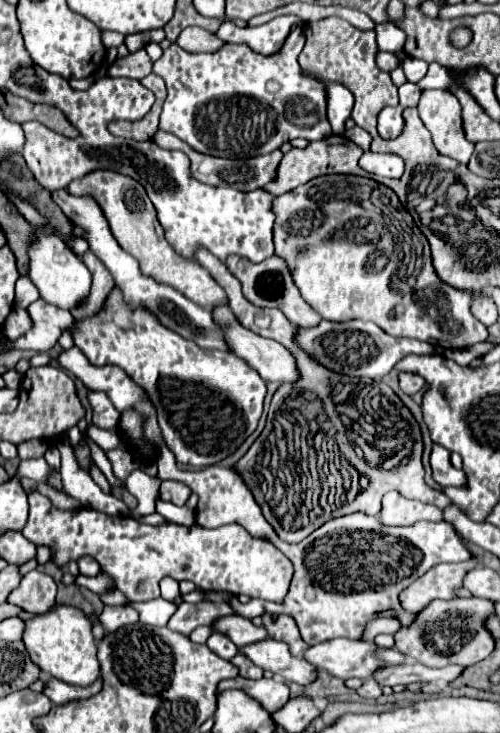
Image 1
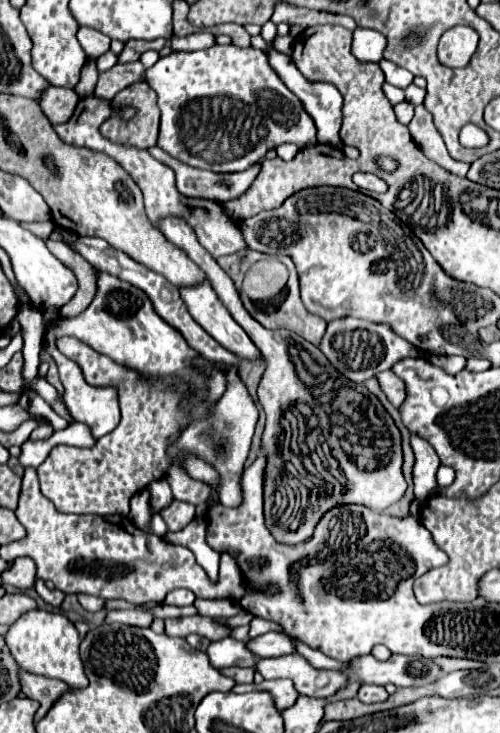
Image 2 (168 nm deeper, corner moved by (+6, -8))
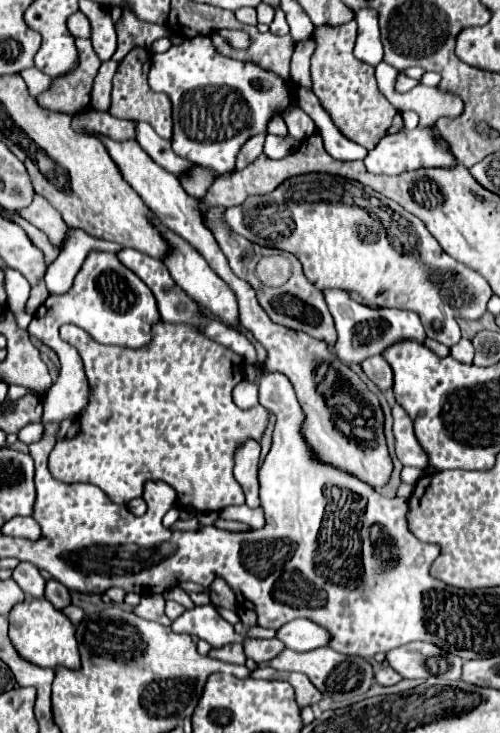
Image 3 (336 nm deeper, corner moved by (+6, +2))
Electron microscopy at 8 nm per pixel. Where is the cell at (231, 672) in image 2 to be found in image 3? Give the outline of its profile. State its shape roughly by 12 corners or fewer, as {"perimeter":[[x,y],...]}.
{"perimeter":[[241,644],[213,648],[209,656],[229,664],[245,664]]}

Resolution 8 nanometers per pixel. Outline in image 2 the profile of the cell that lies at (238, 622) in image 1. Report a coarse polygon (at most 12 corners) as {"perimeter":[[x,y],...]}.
{"perimeter":[[267,632],[249,640],[259,658],[297,652],[297,638]]}

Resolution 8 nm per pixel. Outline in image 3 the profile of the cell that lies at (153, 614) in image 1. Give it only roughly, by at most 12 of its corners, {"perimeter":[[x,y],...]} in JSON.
{"perimeter":[[213,604],[185,610],[171,630],[195,634],[213,648],[242,643]]}

